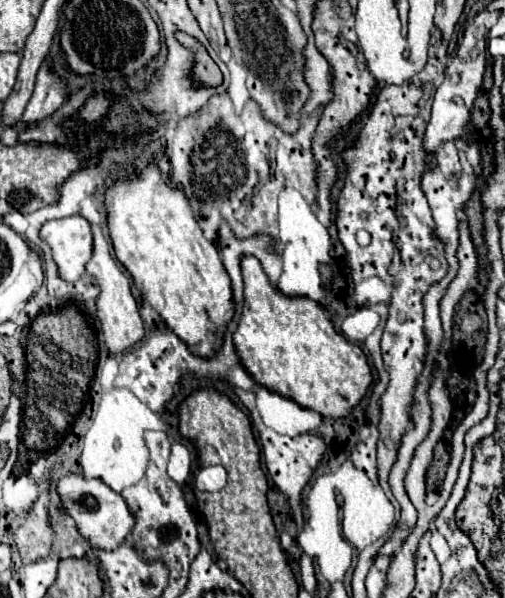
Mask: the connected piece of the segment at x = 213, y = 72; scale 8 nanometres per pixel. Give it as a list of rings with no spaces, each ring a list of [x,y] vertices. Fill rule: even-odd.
[[[176,33],[176,39],[194,51],[194,57],[196,57],[196,65],[194,65],[194,79],[202,85],[202,87],[214,87],[214,85],[220,85],[222,83],[222,73],[220,69],[216,67],[216,63],[210,59],[210,55],[206,53],[206,49],[190,35],[186,33]]]

